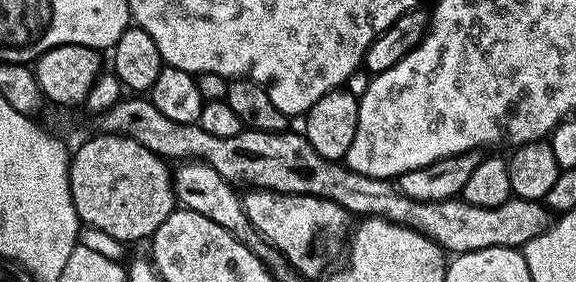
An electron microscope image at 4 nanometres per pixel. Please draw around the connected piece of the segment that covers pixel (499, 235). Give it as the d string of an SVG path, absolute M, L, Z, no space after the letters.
M128 95L125 96L118 103L114 103L114 107L110 107L105 113L99 114L98 121L100 121L100 127L98 127L100 133L117 133L123 137L129 137L134 139L134 143L142 143L142 147L146 147L150 151L154 151L159 157L165 159L173 159L172 157L180 157L176 159L191 159L193 161L205 161L210 167L214 167L214 171L218 171L218 175L222 175L224 181L230 182L234 187L241 187L240 185L248 185L244 187L251 187L252 189L269 189L275 193L297 193L298 195L314 195L315 197L321 197L327 201L333 201L338 203L349 215L355 215L357 218L363 219L365 217L385 217L388 221L393 221L399 225L405 225L411 229L416 229L420 233L425 233L426 236L431 238L432 241L436 241L440 246L444 248L449 254L459 255L462 253L469 253L470 251L478 251L479 249L485 249L486 247L506 247L507 249L514 249L517 247L523 247L526 243L530 243L530 239L534 239L534 235L540 235L542 231L546 231L549 225L552 224L554 217L550 212L547 205L543 201L527 201L521 197L510 198L506 203L502 203L498 207L474 207L470 203L466 203L463 199L453 199L451 201L415 201L410 199L406 195L402 195L399 184L393 183L391 180L382 177L371 177L370 175L362 175L356 173L349 167L341 163L340 161L331 161L326 159L322 155L318 155L318 151L314 151L314 147L310 147L310 143L304 138L303 132L296 131L285 131L282 133L271 133L270 131L258 131L257 129L246 129L241 128L238 135L229 135L226 139L219 138L218 135L210 135L210 131L202 131L200 124L191 125L190 123L174 123L174 119L166 119L166 115L162 115L162 111L158 111L158 107L154 107L154 103L147 96L144 95Z

